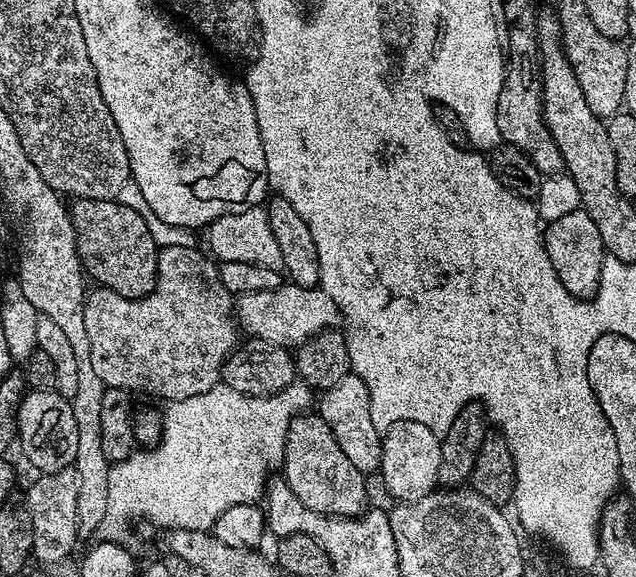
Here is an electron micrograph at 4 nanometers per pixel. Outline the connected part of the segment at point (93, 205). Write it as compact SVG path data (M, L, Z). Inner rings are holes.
M76 198L69 203L70 219L74 225L76 248L82 261L82 269L91 279L95 278L99 287L116 292L125 298L143 298L154 290L158 279L158 251L156 240L152 240L152 232L148 232L148 224L144 224L144 216L117 200L92 200Z

